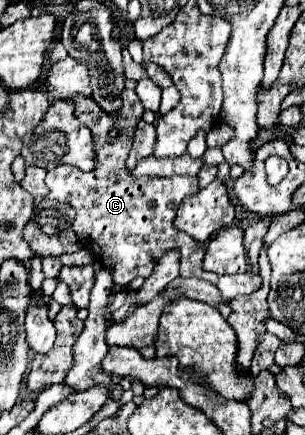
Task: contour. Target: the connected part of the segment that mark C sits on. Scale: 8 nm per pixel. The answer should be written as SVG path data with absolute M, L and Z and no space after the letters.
M123 89L121 107L115 111L115 117L113 117L113 113L105 113L105 109L93 97L87 97L87 95L75 95L75 97L71 97L71 103L75 105L75 117L93 133L93 141L97 147L97 165L93 171L89 172L83 172L67 164L59 165L47 173L45 183L49 187L47 199L65 201L77 211L75 221L73 221L73 229L79 237L79 245L83 249L91 251L111 271L113 283L119 287L125 287L137 275L149 277L153 267L157 265L157 261L171 249L179 249L179 253L181 253L181 277L199 277L199 279L205 279L205 281L215 285L219 275L209 273L201 267L203 255L205 255L203 245L199 245L197 241L191 241L191 249L189 249L189 237L185 233L179 233L173 227L175 209L181 205L181 199L195 195L195 191L199 191L197 179L195 177L179 177L179 175L169 177L169 179L163 179L163 177L135 179L135 177L131 177L131 171L125 167L125 159L127 159L129 149L131 149L129 143L133 139L135 125L143 113L143 105L141 105L137 93L133 89Z

